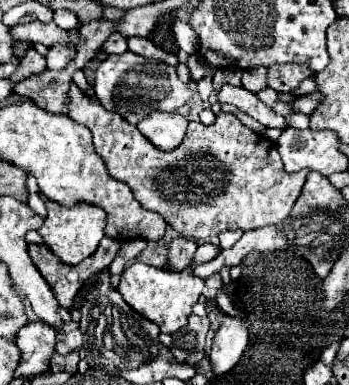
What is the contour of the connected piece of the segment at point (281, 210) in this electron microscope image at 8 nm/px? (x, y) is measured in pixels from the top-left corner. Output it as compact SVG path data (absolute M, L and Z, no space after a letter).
M70 83L66 107L68 115L74 121L86 125L92 131L96 153L104 159L108 173L114 179L124 181L132 189L134 197L142 203L142 207L162 215L168 225L172 225L178 233L190 239L210 239L230 229L250 231L274 225L290 213L292 205L300 197L302 187L306 183L308 171L298 171L298 173L284 171L276 143L248 129L234 113L226 111L216 113L216 121L212 125L190 121L182 143L172 151L162 151L156 149L144 135L140 135L140 131L134 125L126 123L122 115L118 115L116 111L106 111L98 103L98 99L94 99L94 95L84 93L76 83Z

